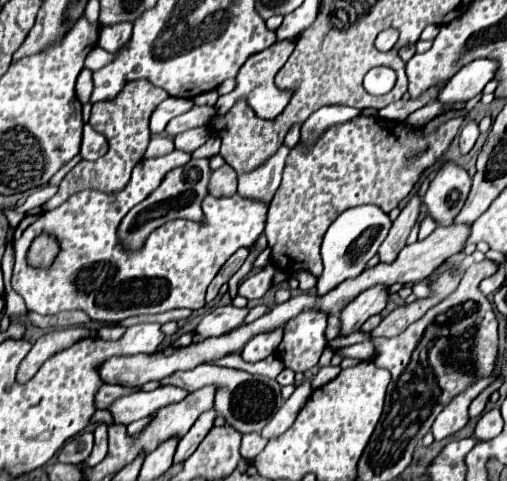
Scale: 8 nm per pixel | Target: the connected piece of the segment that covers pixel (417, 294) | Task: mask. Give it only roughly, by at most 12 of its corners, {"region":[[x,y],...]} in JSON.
{"region":[[427,278],[412,287],[406,304],[430,295]]}

